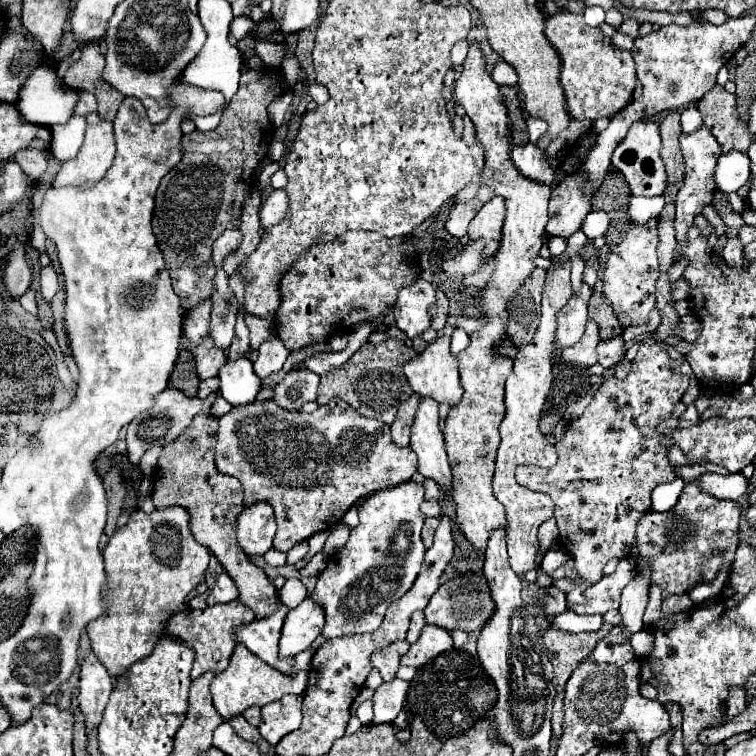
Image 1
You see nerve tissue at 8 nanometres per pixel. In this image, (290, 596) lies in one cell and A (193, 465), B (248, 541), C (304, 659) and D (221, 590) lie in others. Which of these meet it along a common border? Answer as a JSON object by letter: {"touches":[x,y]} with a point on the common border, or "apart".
{"A":{"touches":[279,598]},"B":"apart","C":"apart","D":"apart"}

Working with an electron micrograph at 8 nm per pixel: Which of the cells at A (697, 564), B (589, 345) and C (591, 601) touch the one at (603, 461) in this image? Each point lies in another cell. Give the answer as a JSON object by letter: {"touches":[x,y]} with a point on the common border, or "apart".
{"A":{"touches":[637,523]},"B":"apart","C":{"touches":[596,582]}}

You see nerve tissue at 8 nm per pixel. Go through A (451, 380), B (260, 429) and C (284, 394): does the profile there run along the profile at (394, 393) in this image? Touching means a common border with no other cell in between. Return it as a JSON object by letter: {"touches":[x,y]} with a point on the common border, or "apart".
{"A":{"touches":[406,376]},"B":{"touches":[356,410]},"C":{"touches":[317,388]}}

